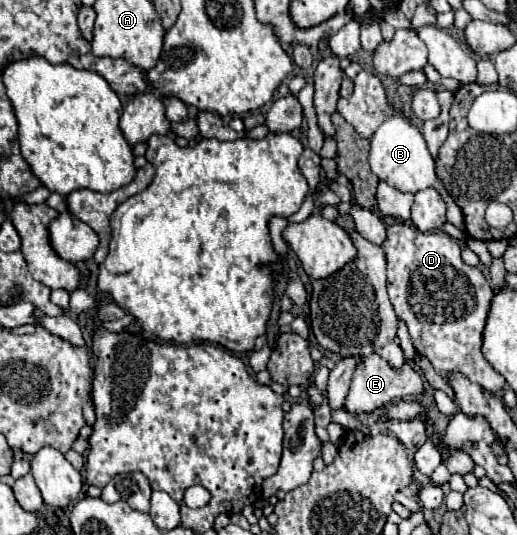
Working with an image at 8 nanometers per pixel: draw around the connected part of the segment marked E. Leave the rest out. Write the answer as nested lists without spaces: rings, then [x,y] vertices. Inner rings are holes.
[[[372,354],[356,366],[356,374],[352,374],[350,390],[346,396],[346,410],[352,414],[370,414],[374,410],[380,410],[382,406],[390,404],[394,398],[406,398],[406,396],[418,396],[422,392],[422,378],[416,370],[412,370],[410,364],[404,364],[400,372],[392,370],[378,354]]]

